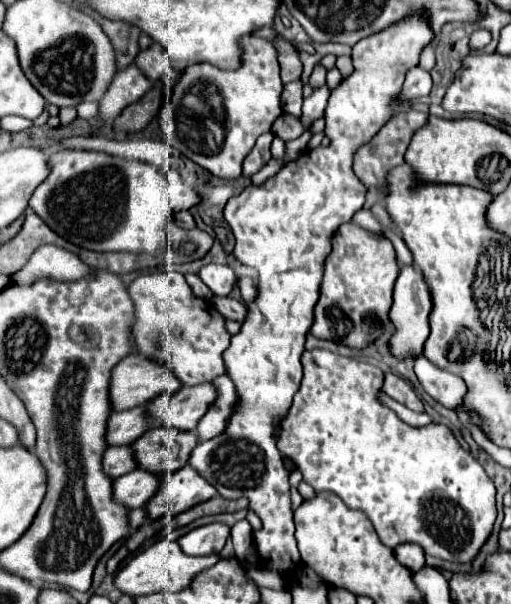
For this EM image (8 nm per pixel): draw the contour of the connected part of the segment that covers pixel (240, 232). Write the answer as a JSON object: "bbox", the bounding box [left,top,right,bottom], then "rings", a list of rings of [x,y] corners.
{"bbox":[188,16,432,580],"rings":[[[414,16],[414,18],[408,18],[406,22],[398,22],[398,24],[390,26],[390,28],[386,28],[386,30],[382,30],[382,32],[378,32],[378,34],[372,34],[372,36],[368,36],[368,38],[362,38],[358,44],[354,44],[354,48],[352,48],[352,50],[354,50],[354,52],[352,52],[354,72],[352,72],[350,76],[346,76],[346,78],[332,90],[330,100],[328,100],[328,106],[326,106],[326,128],[324,128],[324,134],[330,138],[330,146],[326,146],[325,148],[318,146],[317,148],[304,151],[296,162],[288,162],[276,176],[270,176],[266,182],[262,182],[262,184],[258,184],[258,186],[256,186],[256,184],[246,186],[238,196],[232,196],[232,198],[228,200],[226,208],[224,208],[224,218],[226,218],[226,222],[230,224],[230,228],[232,228],[232,232],[234,232],[234,236],[236,236],[236,246],[234,246],[236,258],[238,258],[242,264],[254,266],[254,268],[258,270],[258,276],[260,276],[260,280],[258,280],[258,296],[256,296],[256,300],[254,300],[252,304],[248,304],[248,316],[246,316],[246,320],[244,320],[244,324],[242,324],[242,330],[240,330],[236,336],[232,336],[232,344],[230,344],[230,348],[226,350],[226,354],[222,356],[224,362],[226,362],[226,374],[228,374],[230,380],[234,382],[236,396],[238,396],[238,400],[236,400],[236,404],[234,404],[234,412],[232,412],[232,416],[228,418],[226,430],[224,430],[222,434],[218,434],[216,438],[198,442],[198,446],[196,446],[196,448],[192,450],[192,454],[190,454],[190,462],[188,462],[188,464],[190,464],[202,478],[206,478],[206,482],[210,482],[222,498],[242,498],[242,496],[246,496],[246,498],[250,500],[250,508],[258,514],[258,518],[260,518],[262,522],[262,528],[258,531],[253,531],[254,546],[256,546],[256,554],[258,554],[258,558],[260,558],[260,564],[262,564],[264,568],[272,568],[272,570],[278,572],[284,580],[292,580],[292,578],[294,578],[294,570],[300,566],[302,560],[300,560],[300,552],[298,552],[296,538],[294,538],[294,522],[292,522],[290,492],[288,492],[288,490],[290,490],[290,486],[288,486],[288,474],[286,474],[284,464],[282,464],[282,454],[280,454],[280,450],[276,448],[276,440],[278,440],[280,424],[282,424],[282,420],[284,420],[286,414],[288,414],[292,396],[298,392],[298,386],[300,386],[300,380],[302,380],[300,356],[302,356],[302,352],[304,352],[306,332],[308,332],[310,326],[312,326],[312,308],[314,308],[314,304],[316,304],[316,300],[318,300],[318,286],[320,286],[320,280],[322,280],[322,264],[324,264],[324,258],[330,254],[330,248],[332,248],[332,246],[330,246],[330,238],[334,236],[334,232],[338,230],[338,226],[344,224],[344,222],[350,222],[352,214],[364,206],[366,186],[364,186],[364,184],[356,178],[356,174],[352,172],[352,156],[354,156],[356,148],[358,148],[360,144],[368,142],[368,140],[384,126],[384,122],[388,122],[396,112],[410,110],[410,104],[404,104],[404,106],[400,106],[400,108],[396,110],[396,108],[392,108],[390,102],[392,102],[392,96],[400,92],[406,70],[418,64],[420,50],[422,50],[430,40],[432,40],[432,32],[430,32],[426,20],[424,20],[422,16]]]}

